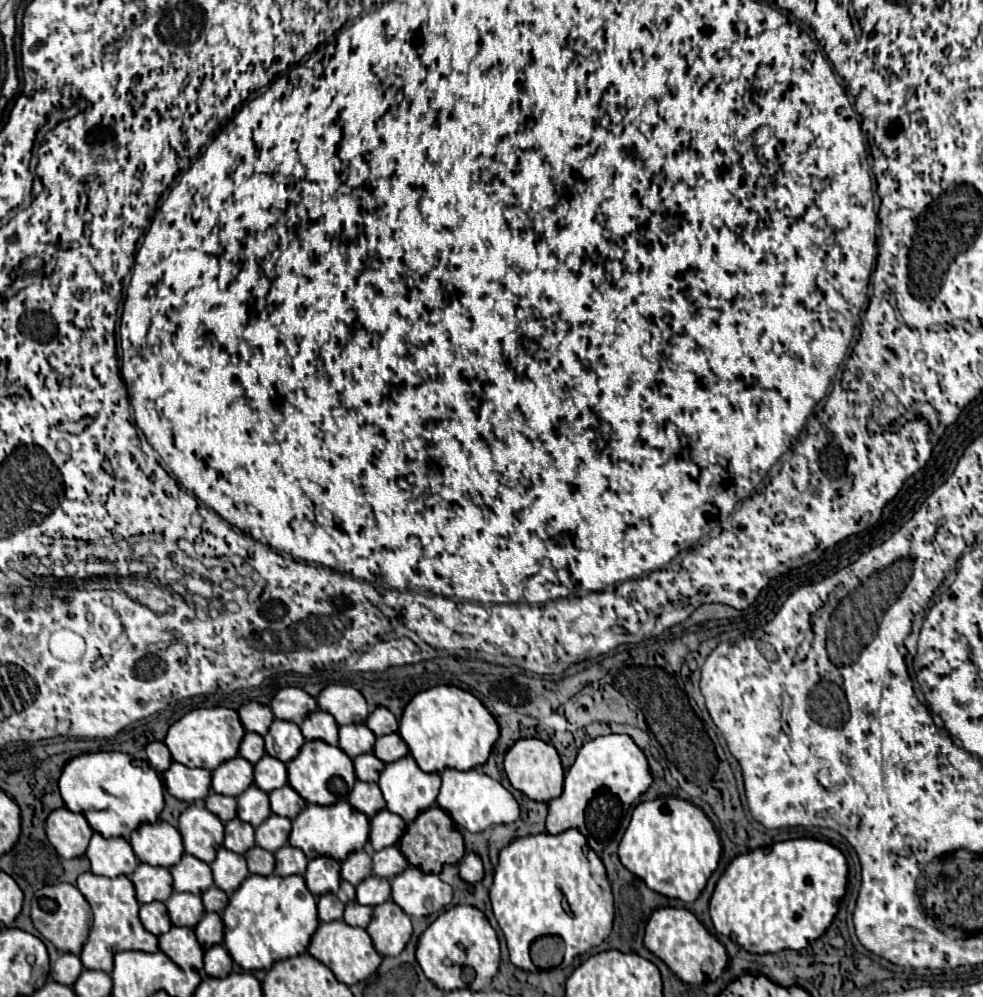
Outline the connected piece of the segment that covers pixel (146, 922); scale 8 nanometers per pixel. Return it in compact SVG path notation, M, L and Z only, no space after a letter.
M155 901L155 903L147 903L147 905L141 905L139 909L139 919L143 923L143 927L153 933L153 935L163 935L171 929L171 921L169 921L169 915L167 915L167 907L165 903L161 901Z

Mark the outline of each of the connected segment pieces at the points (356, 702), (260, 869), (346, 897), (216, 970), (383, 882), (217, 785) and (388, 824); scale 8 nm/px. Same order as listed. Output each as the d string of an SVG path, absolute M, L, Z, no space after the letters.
M327 685L317 697L317 705L321 711L331 713L337 725L365 723L369 715L363 695L347 685Z
M255 845L255 847L251 847L251 851L245 853L245 859L247 859L249 871L253 875L271 875L273 873L273 865L275 865L273 853Z
M341 881L341 887L337 891L337 897L343 901L343 903L349 903L349 901L355 901L355 887L347 881Z
M215 945L205 951L205 973L211 977L223 977L229 975L233 967L231 955L227 955L227 949L223 945Z
M371 875L357 885L357 901L361 905L375 907L379 903L385 903L389 897L391 897L391 887L389 887L389 881L383 877Z
M235 757L235 759L229 759L227 763L221 763L213 771L213 783L211 785L213 785L215 793L237 797L251 783L253 783L253 765L243 757Z
M383 809L383 811L379 811L379 815L375 815L371 819L369 843L373 845L375 851L389 847L389 845L395 845L401 839L405 827L407 827L407 823L399 815Z

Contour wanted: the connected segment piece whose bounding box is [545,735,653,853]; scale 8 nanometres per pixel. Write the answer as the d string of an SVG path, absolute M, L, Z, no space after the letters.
M603 735L579 749L579 755L565 775L563 795L549 801L549 815L546 818L548 833L563 833L569 827L579 829L589 847L601 853L611 841L613 827L625 817L635 799L645 793L651 785L651 773L643 751L633 743L629 735Z

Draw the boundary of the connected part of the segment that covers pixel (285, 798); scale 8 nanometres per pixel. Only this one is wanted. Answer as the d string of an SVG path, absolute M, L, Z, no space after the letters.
M283 785L275 791L271 791L269 799L271 799L271 811L275 815L287 817L287 819L295 819L295 815L299 815L299 811L305 807L303 797L289 785Z

